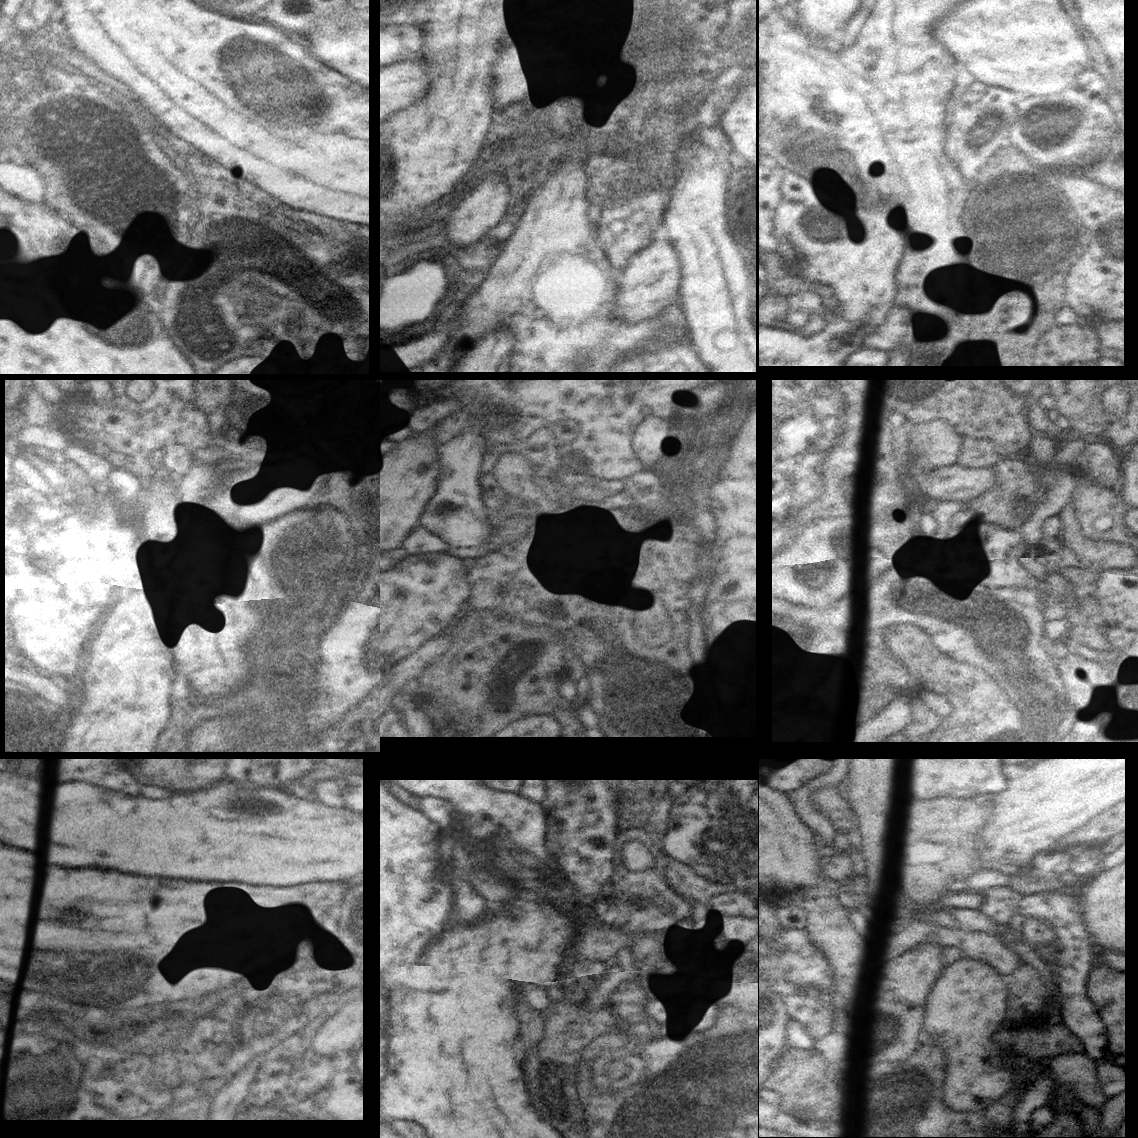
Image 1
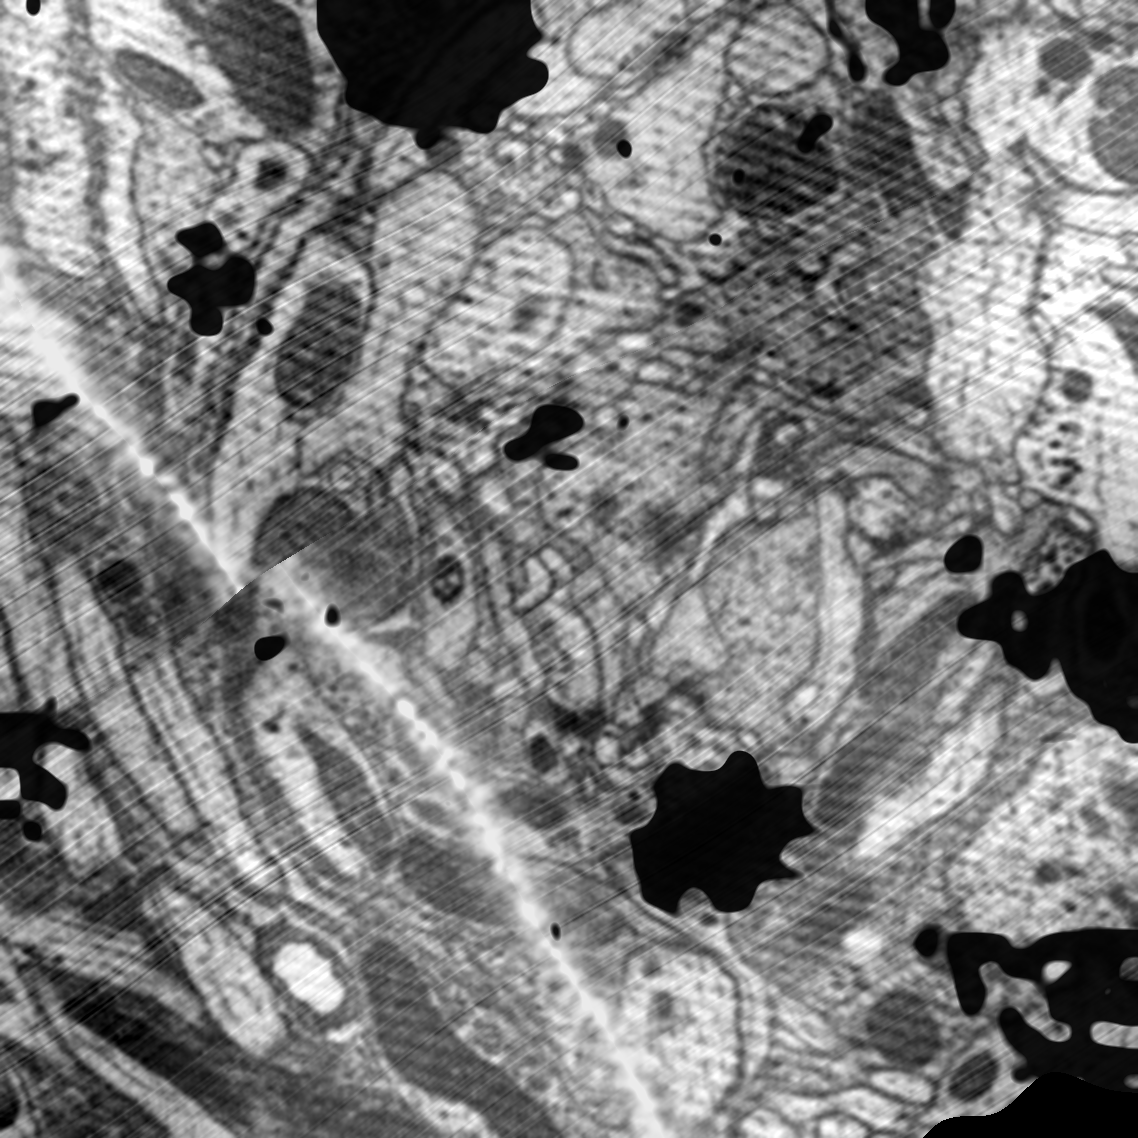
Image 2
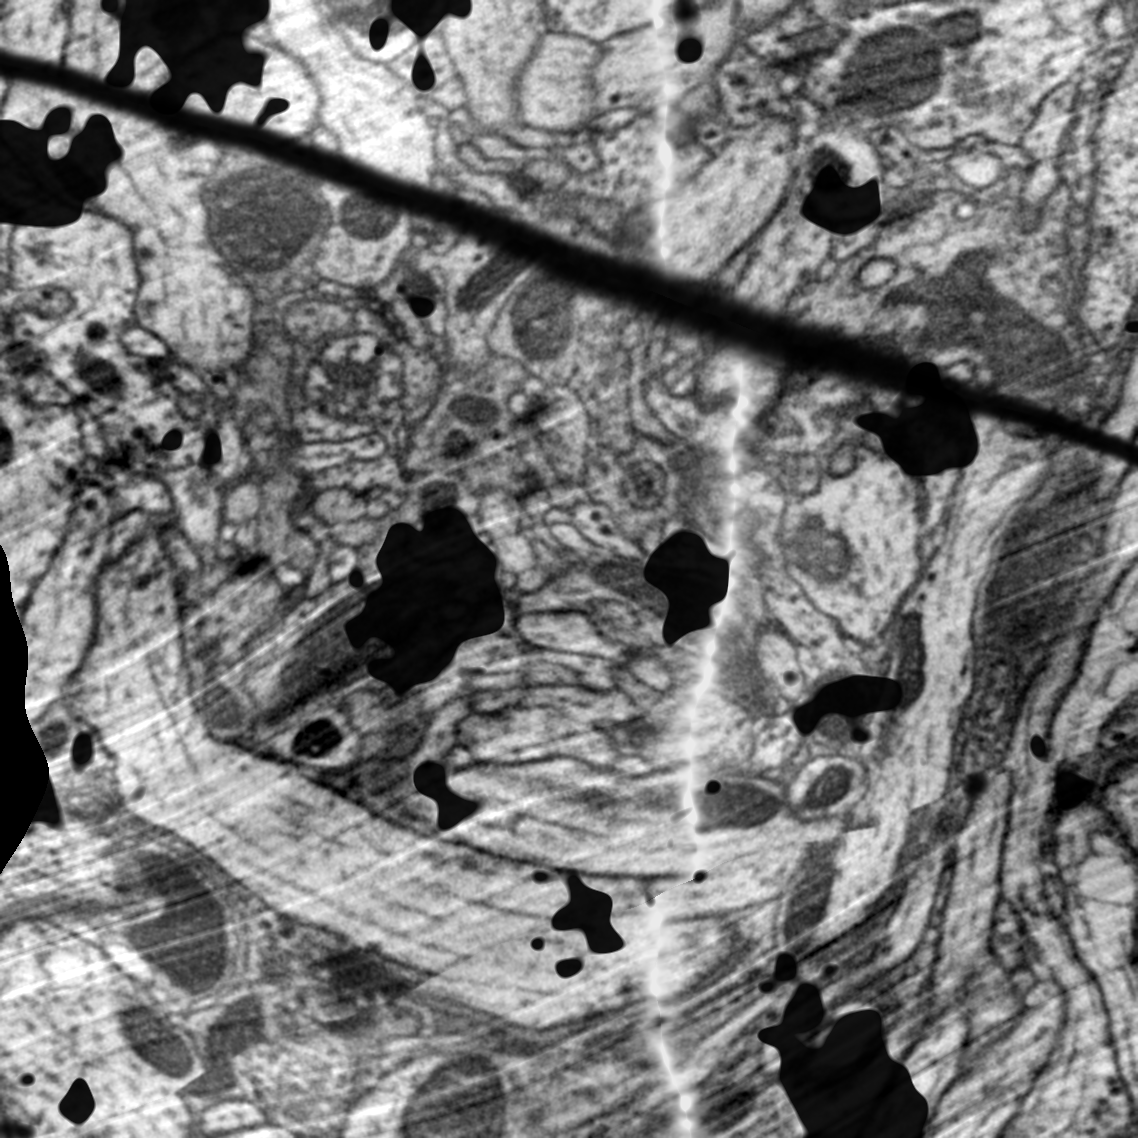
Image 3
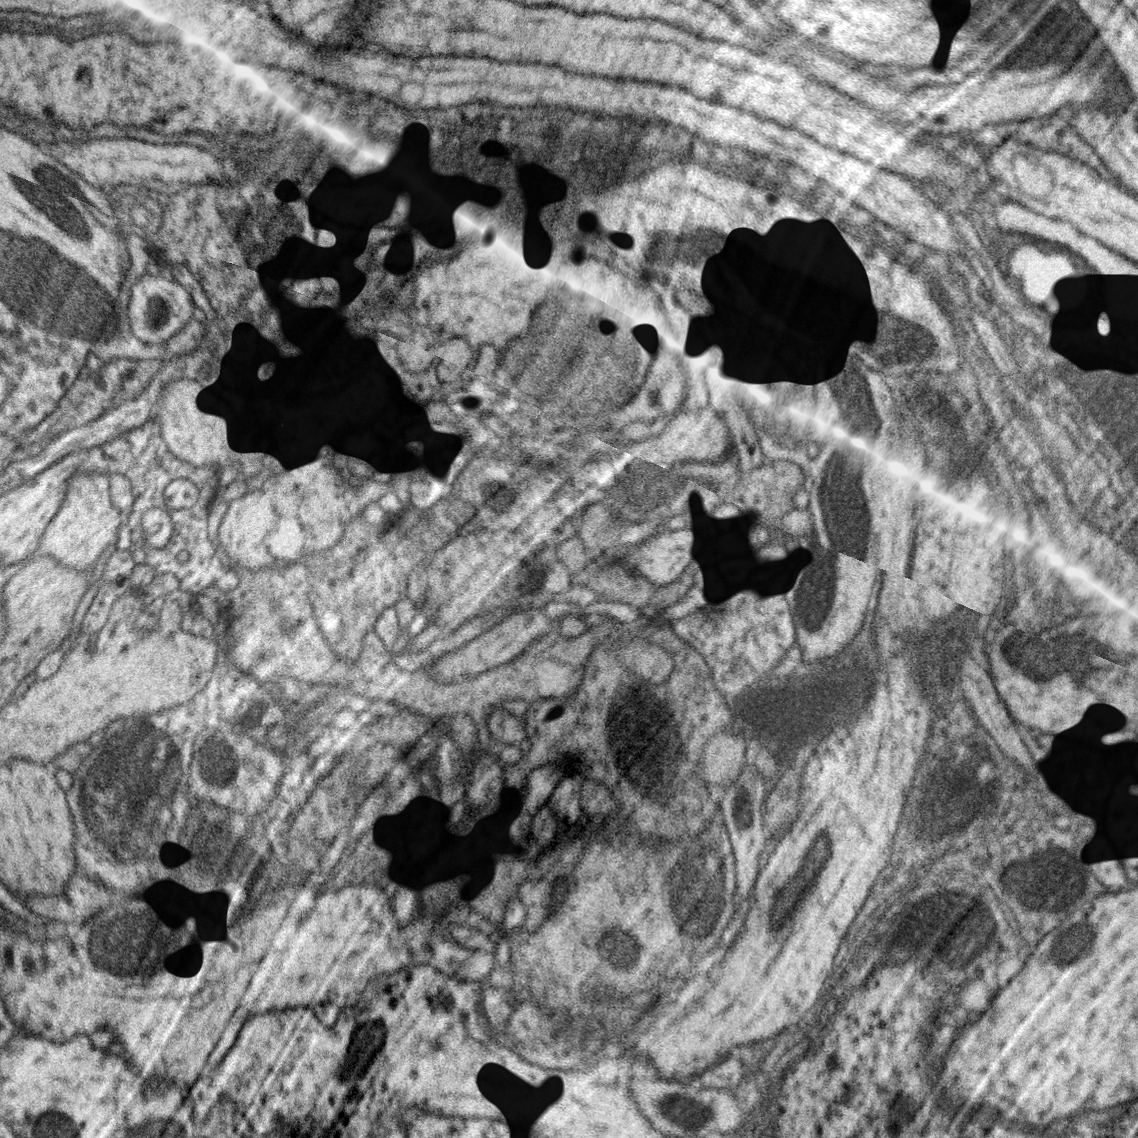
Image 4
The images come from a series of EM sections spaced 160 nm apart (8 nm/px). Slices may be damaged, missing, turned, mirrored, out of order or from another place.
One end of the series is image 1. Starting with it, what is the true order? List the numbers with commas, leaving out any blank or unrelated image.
1, 3, 4, 2

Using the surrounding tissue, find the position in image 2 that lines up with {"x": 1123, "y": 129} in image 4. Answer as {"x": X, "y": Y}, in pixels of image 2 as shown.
{"x": 189, "y": 1080}

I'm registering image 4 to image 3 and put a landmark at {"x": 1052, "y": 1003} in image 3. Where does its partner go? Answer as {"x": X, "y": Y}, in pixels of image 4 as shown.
{"x": 1080, "y": 108}

